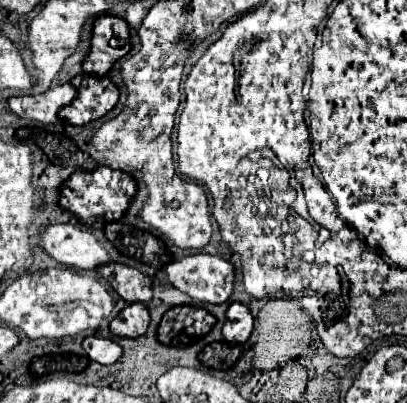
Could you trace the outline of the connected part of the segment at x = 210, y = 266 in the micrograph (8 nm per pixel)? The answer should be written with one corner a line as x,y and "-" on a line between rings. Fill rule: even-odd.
209,254
185,256
165,268
169,282
199,302
223,304
229,300
235,282
235,266
229,260

